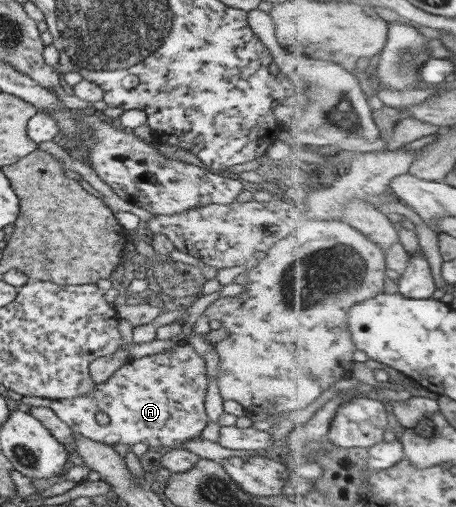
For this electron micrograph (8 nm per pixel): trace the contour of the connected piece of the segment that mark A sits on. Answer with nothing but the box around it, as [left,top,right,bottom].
[49,342,209,447]

